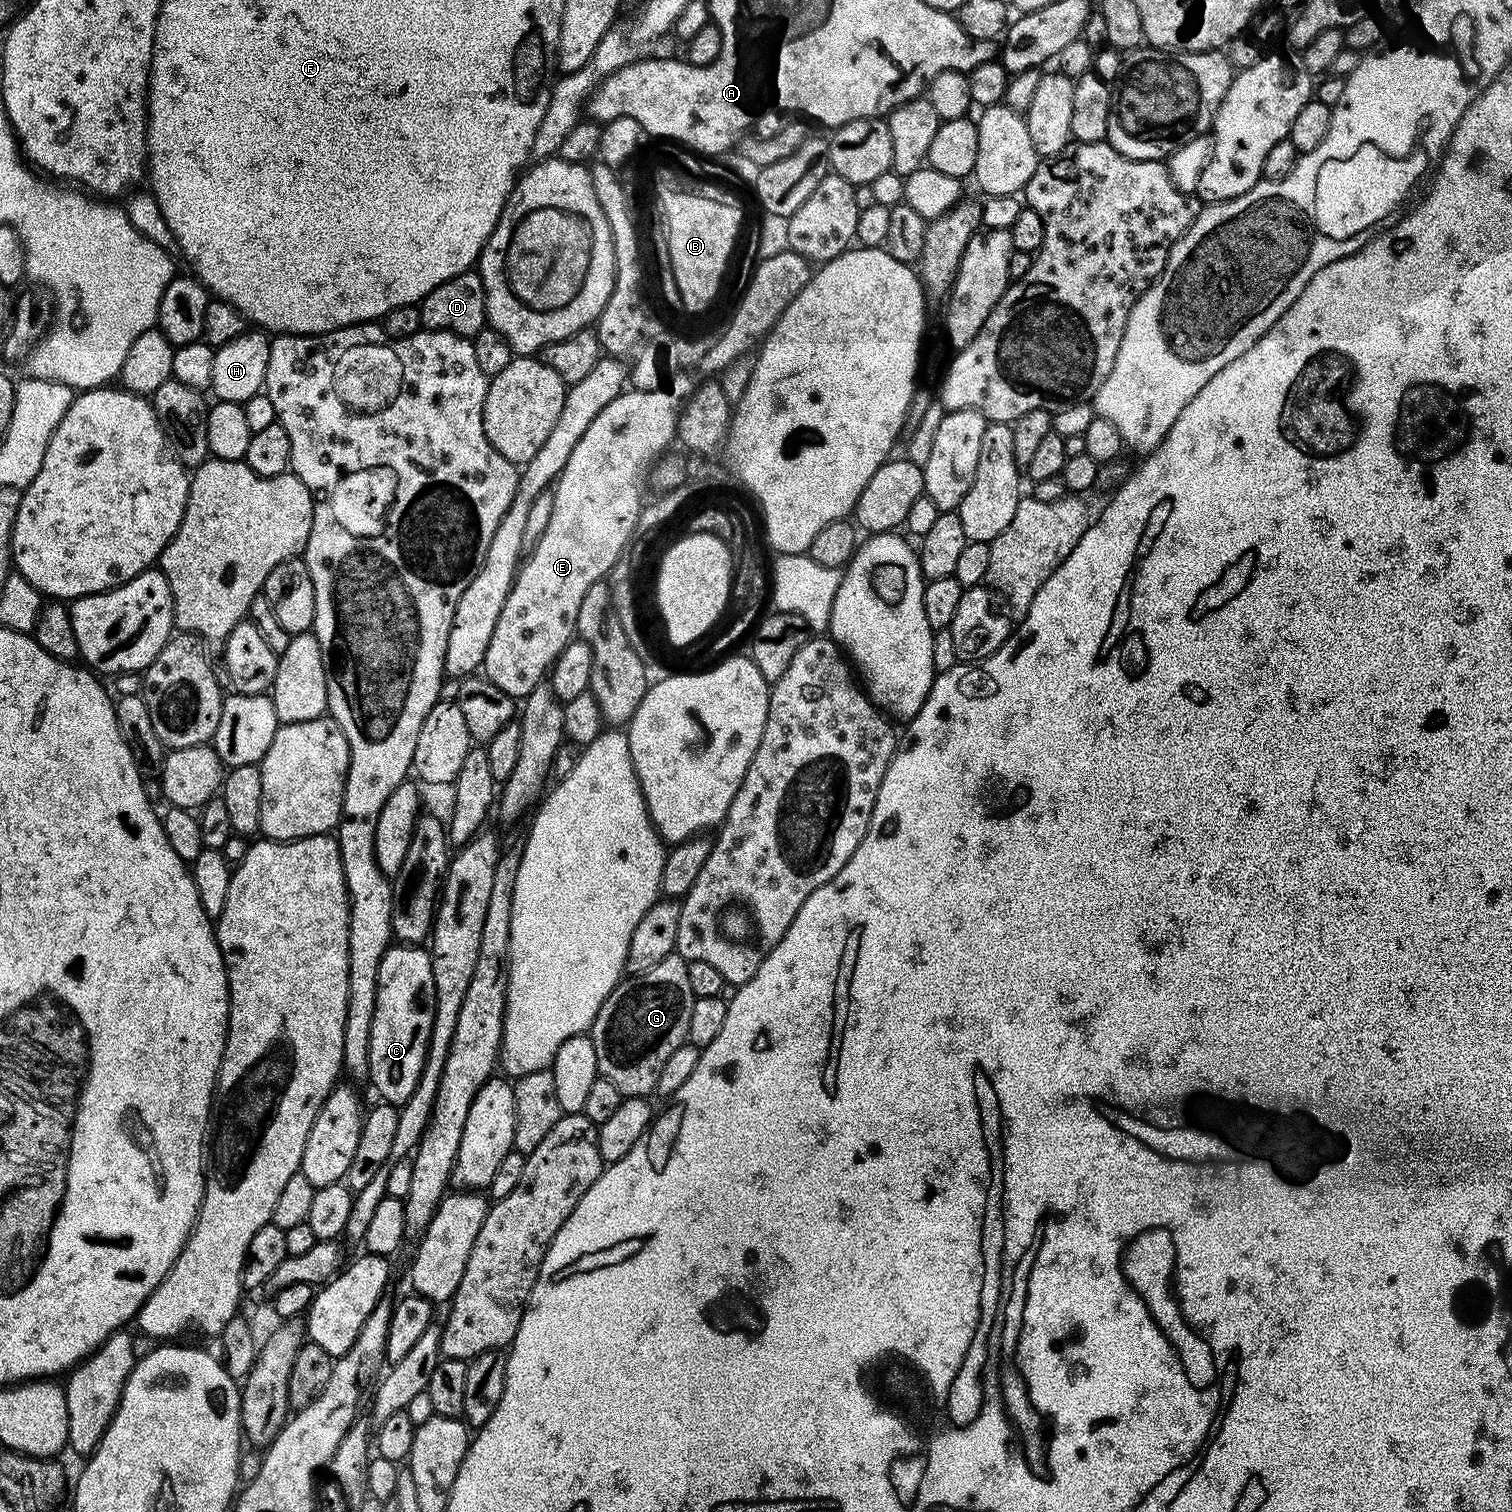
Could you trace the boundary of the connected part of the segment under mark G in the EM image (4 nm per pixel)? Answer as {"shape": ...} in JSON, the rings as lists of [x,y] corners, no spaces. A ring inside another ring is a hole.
{"shape":[[[679,954],[662,958],[658,966],[650,966],[641,976],[621,979],[602,1002],[590,1029],[600,1075],[614,1082],[626,1098],[651,1097],[662,1066],[688,1039],[690,1010],[696,997],[690,990],[688,961]]]}

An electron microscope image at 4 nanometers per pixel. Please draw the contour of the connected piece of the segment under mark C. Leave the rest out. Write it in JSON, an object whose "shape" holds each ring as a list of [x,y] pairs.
{"shape":[[[397,943],[382,954],[374,1018],[370,1022],[367,1074],[381,1101],[401,1106],[414,1094],[434,1026],[435,997],[432,953],[427,947]]]}

